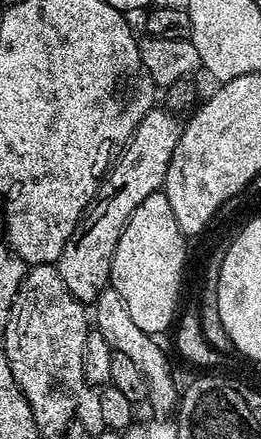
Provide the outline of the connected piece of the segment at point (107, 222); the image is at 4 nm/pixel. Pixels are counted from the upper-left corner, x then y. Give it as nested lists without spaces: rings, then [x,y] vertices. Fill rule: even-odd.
[[[155,105],[148,113],[144,113],[140,125],[136,125],[132,137],[123,147],[122,154],[114,160],[110,170],[106,173],[106,178],[98,186],[98,193],[94,196],[94,200],[83,211],[82,220],[78,222],[78,228],[72,233],[68,245],[64,245],[64,253],[58,259],[56,266],[64,285],[68,285],[68,293],[72,293],[72,297],[76,297],[83,305],[93,304],[99,293],[106,290],[110,282],[112,257],[120,241],[120,233],[124,233],[124,225],[128,217],[132,217],[136,205],[140,205],[144,197],[163,190],[168,165],[172,161],[172,153],[182,136],[183,126],[183,120],[175,112],[167,110],[162,105]]]

